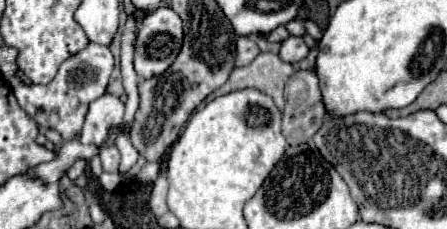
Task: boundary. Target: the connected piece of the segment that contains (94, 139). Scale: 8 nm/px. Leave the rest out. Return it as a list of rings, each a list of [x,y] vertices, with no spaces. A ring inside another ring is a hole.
[[[102,95],[94,99],[88,107],[80,141],[84,145],[102,147],[110,135],[110,129],[122,125],[122,117],[124,117],[124,103],[118,97]]]

